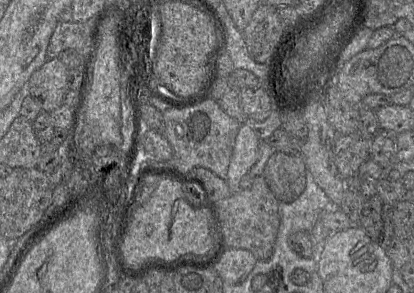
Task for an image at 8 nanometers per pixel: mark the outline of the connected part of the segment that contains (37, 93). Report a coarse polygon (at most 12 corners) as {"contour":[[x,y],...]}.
{"contour":[[47,59],[28,80],[29,95],[49,113],[63,104],[68,69]]}

